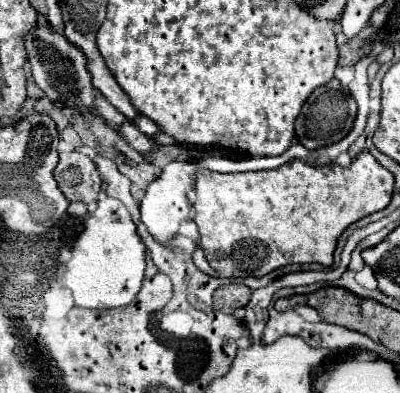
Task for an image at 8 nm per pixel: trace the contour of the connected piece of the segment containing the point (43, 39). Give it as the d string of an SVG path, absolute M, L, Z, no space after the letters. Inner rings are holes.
M36 25L24 37L24 47L28 63L32 67L34 83L44 91L44 95L56 107L72 107L78 113L94 113L94 101L100 97L100 91L92 85L92 75L86 67L86 55L82 49L72 45L62 33L46 25Z

